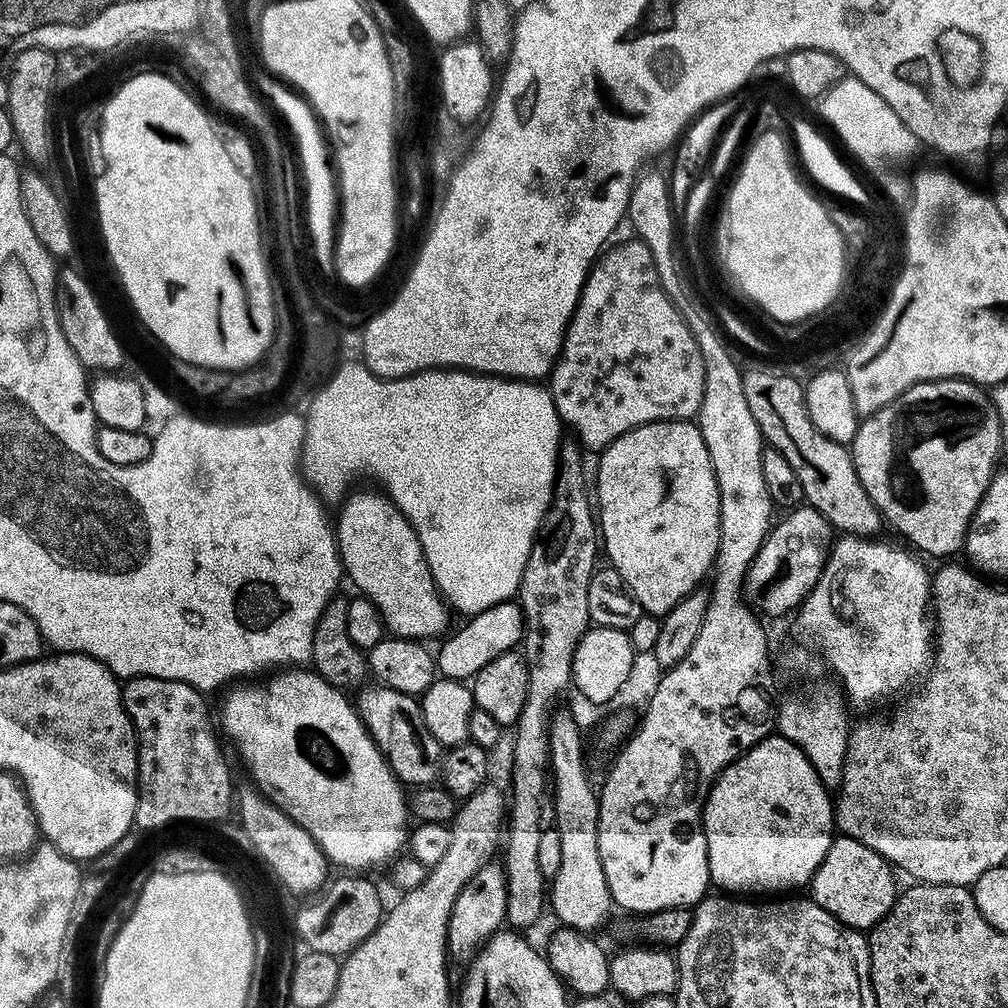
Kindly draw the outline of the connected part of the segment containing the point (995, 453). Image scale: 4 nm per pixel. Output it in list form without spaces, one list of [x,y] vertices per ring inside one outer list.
[[[951,376],[950,378],[946,378],[945,380],[927,380],[926,382],[922,382],[921,384],[915,384],[912,388],[908,388],[904,393],[901,394],[901,396],[899,396],[898,398],[894,398],[894,402],[890,402],[886,406],[882,406],[880,409],[877,410],[877,412],[865,415],[863,419],[859,421],[856,433],[854,434],[854,438],[852,439],[850,445],[850,451],[852,455],[854,470],[857,472],[857,478],[858,480],[860,480],[862,486],[865,488],[865,494],[873,500],[874,506],[878,508],[882,513],[883,519],[887,521],[887,523],[889,520],[889,522],[892,523],[893,526],[896,527],[897,530],[900,531],[901,534],[909,540],[909,542],[907,541],[907,543],[911,545],[911,547],[915,549],[917,553],[925,552],[925,554],[928,556],[948,556],[944,558],[952,558],[955,557],[952,555],[954,555],[956,551],[960,552],[961,549],[965,547],[965,536],[968,533],[969,524],[971,523],[972,518],[976,512],[976,508],[980,504],[980,500],[987,492],[988,484],[991,482],[994,473],[997,471],[998,467],[996,467],[996,459],[1000,460],[1002,456],[1000,446],[999,418],[998,414],[996,413],[996,408],[992,405],[989,393],[985,391],[985,389],[981,387],[981,385],[976,384],[972,380],[962,380],[959,376]]]

